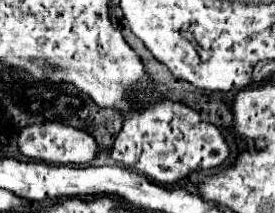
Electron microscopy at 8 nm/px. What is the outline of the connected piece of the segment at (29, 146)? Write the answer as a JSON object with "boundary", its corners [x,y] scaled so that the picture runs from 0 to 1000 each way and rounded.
{"boundary":[[[167,573],[167,582],[95,592],[73,620],[65,685],[73,685],[73,714],[87,732],[116,742],[116,751],[145,751],[145,761],[167,761],[167,770],[229,775],[309,775],[313,761],[349,742],[349,695],[356,695],[342,648],[320,620],[284,610],[269,592],[218,582],[218,573]]]}

